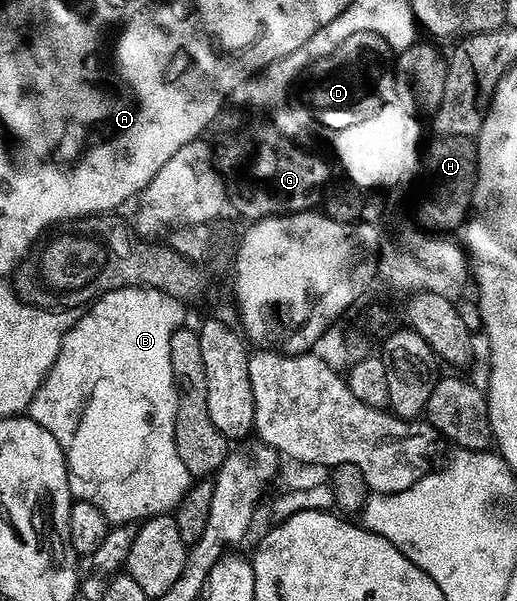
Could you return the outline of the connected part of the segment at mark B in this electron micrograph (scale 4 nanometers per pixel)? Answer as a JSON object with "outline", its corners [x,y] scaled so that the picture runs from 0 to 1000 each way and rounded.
{"outline":[[[255,473],[248,479],[205,483],[161,521],[159,529],[128,554],[116,572],[116,586],[93,619],[93,626],[77,639],[74,662],[89,662],[89,676],[66,672],[56,677],[54,694],[70,705],[85,710],[116,739],[128,760],[128,784],[135,794],[135,819],[149,834],[186,839],[193,852],[215,872],[267,872],[300,855],[329,855],[342,849],[352,829],[371,807],[364,779],[356,779],[356,765],[348,765],[348,752],[340,752],[340,679],[344,677],[344,647],[333,626],[333,559],[354,547],[362,511],[350,496],[337,496],[325,486],[304,483],[280,473]]]}

